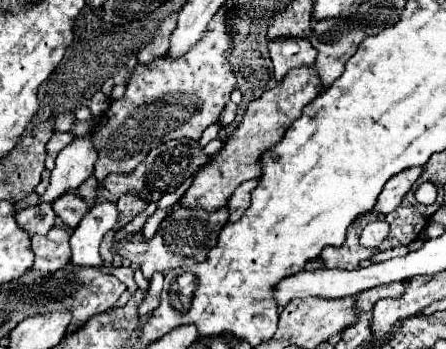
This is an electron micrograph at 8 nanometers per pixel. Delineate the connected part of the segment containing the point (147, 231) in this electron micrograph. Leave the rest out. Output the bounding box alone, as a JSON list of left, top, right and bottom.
[141,205,173,240]

